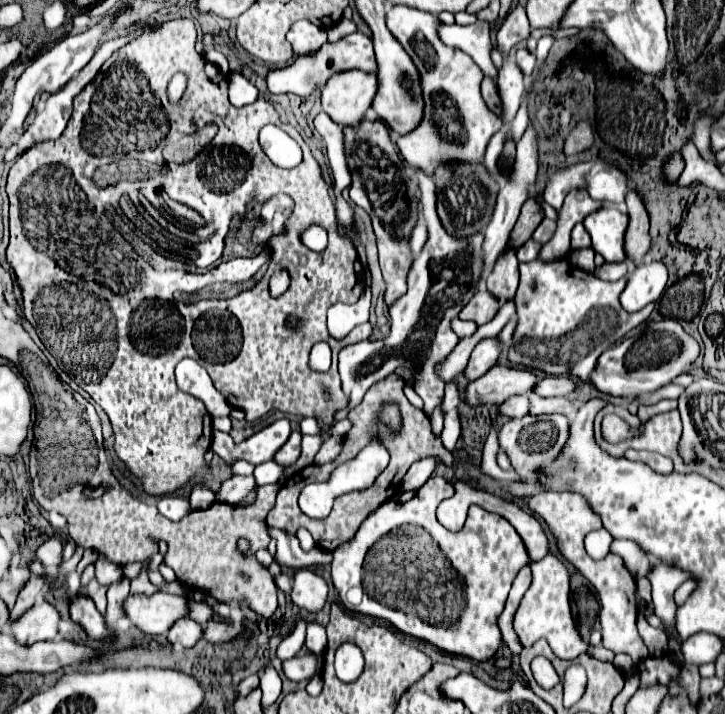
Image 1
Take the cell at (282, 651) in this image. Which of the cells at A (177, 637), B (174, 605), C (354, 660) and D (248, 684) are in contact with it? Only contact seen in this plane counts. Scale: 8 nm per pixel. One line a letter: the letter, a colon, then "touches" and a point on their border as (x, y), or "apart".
A: apart
B: apart
C: apart
D: apart

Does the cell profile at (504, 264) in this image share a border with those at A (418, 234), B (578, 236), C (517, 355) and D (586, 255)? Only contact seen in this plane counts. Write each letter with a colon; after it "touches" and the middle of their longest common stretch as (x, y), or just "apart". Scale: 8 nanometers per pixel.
A: apart
B: apart
C: touches (518, 280)
D: apart

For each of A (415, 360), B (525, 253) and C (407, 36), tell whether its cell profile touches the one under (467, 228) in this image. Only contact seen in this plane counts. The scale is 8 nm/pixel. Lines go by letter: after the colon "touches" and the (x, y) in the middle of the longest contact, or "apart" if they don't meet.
A: touches (437, 214)
B: apart
C: touches (455, 162)

